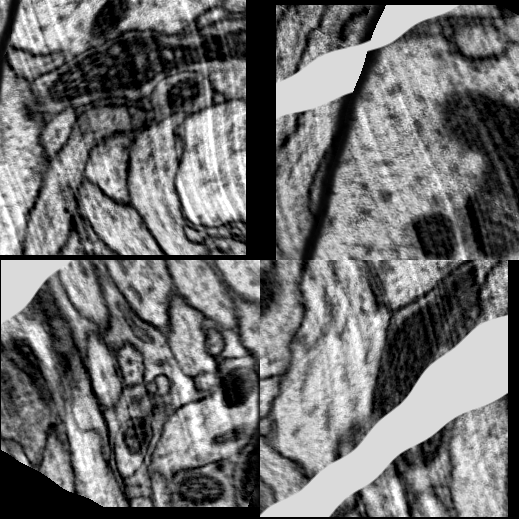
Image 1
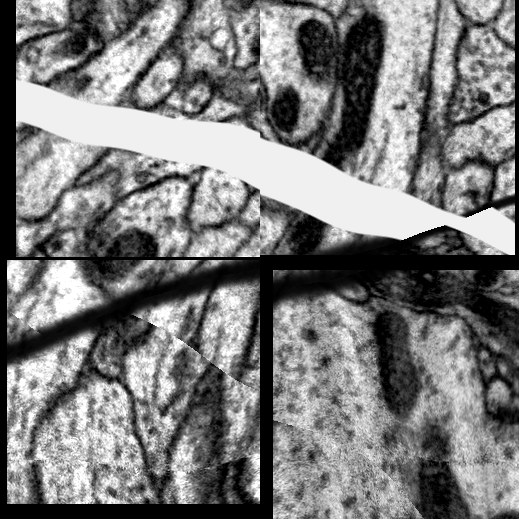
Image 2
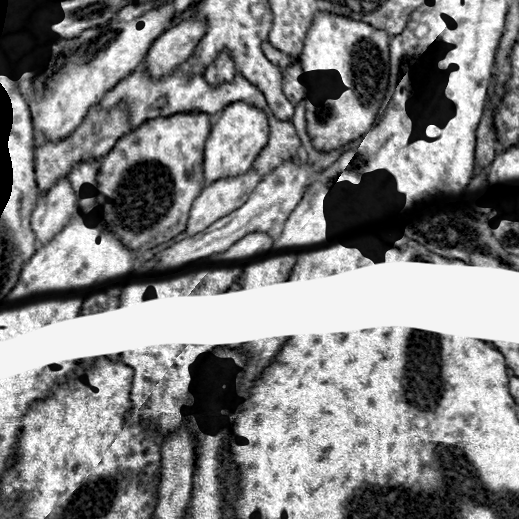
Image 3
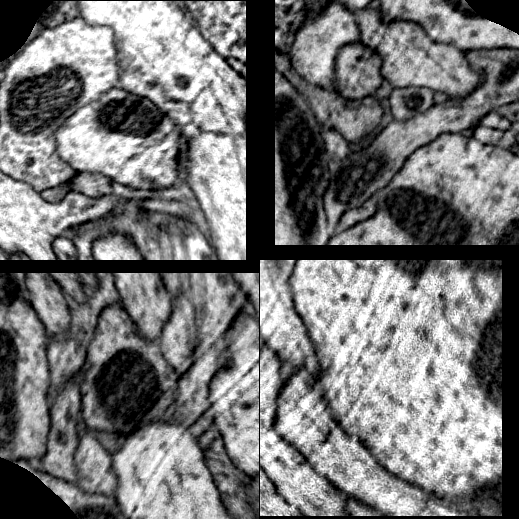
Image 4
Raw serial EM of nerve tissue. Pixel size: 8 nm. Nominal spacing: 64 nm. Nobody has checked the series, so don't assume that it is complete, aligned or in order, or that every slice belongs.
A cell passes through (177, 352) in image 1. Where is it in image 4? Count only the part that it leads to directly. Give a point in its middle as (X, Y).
(144, 297)

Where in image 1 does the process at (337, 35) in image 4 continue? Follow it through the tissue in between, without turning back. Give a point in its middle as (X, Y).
(123, 230)

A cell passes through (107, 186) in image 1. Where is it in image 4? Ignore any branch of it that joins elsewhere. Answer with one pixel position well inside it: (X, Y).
(358, 70)

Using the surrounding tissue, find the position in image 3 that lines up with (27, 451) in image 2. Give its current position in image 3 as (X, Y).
(18, 415)

